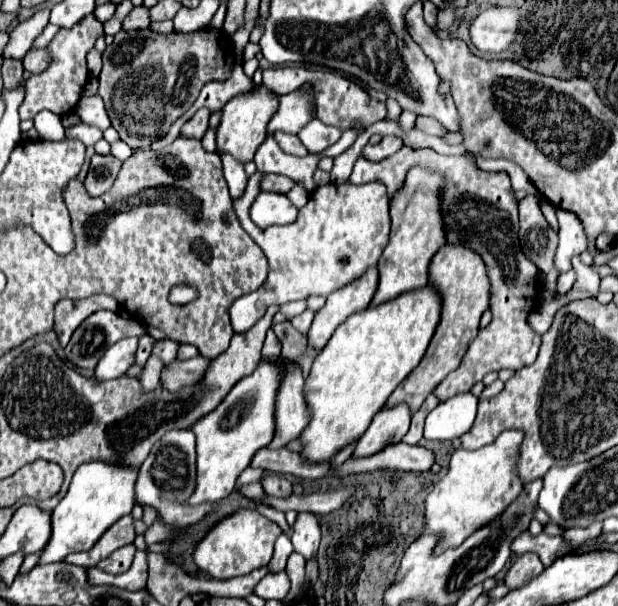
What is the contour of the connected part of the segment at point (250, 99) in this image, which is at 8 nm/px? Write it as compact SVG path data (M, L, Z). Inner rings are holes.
M260 85L254 93L238 95L234 99L230 99L222 109L222 121L216 129L216 153L220 153L220 155L228 153L242 165L252 161L256 149L266 139L266 125L268 125L270 115L274 115L274 111L276 111L276 99L274 99L272 91L266 89L264 85Z

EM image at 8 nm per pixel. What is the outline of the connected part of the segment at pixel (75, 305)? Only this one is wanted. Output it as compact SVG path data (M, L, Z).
M92 295L88 299L80 299L80 301L72 301L72 299L62 299L60 303L56 303L56 317L54 317L54 331L58 335L58 341L62 347L66 347L66 343L70 341L72 331L94 311L98 309L110 309L110 311L118 311L118 303L116 299L108 297L108 295Z

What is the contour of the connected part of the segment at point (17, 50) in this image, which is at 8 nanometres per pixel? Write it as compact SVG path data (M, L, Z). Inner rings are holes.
M40 9L36 11L32 17L28 17L26 21L18 23L12 31L10 31L10 41L4 49L4 57L16 57L22 59L30 47L32 41L42 33L42 29L48 25L48 17L50 17L50 9Z

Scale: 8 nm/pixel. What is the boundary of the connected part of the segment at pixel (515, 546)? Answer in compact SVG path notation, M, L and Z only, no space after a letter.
M522 531L520 537L512 541L512 553L524 555L524 553L536 553L544 567L552 565L554 559L570 553L570 545L562 543L562 537L550 537L550 535L530 535L530 531Z

